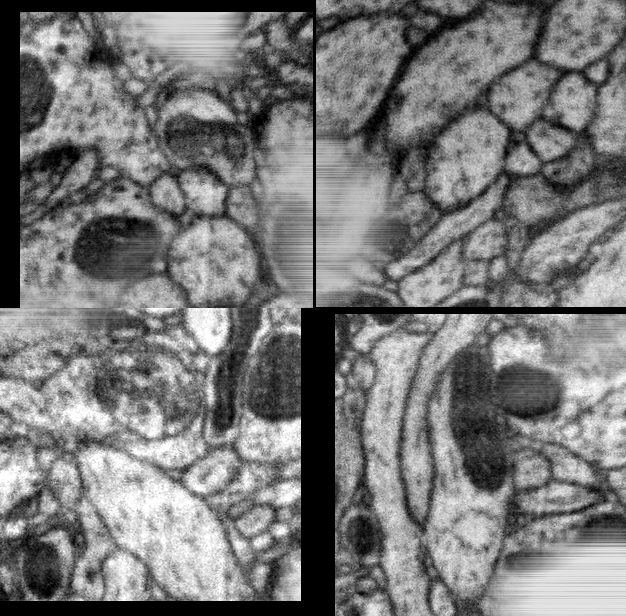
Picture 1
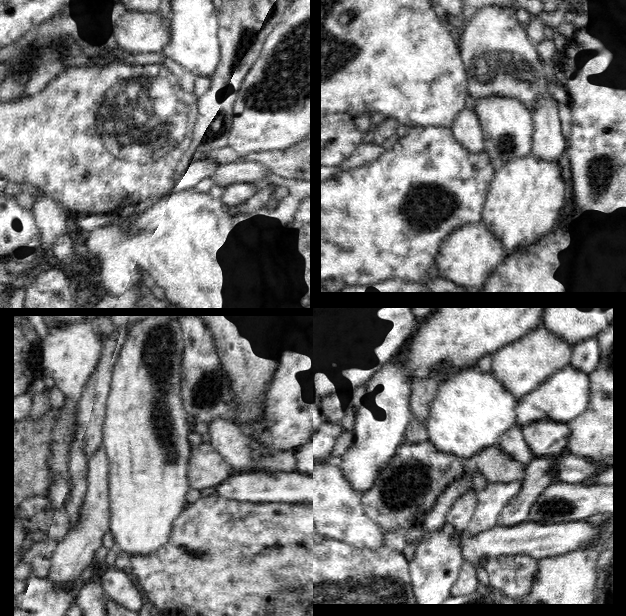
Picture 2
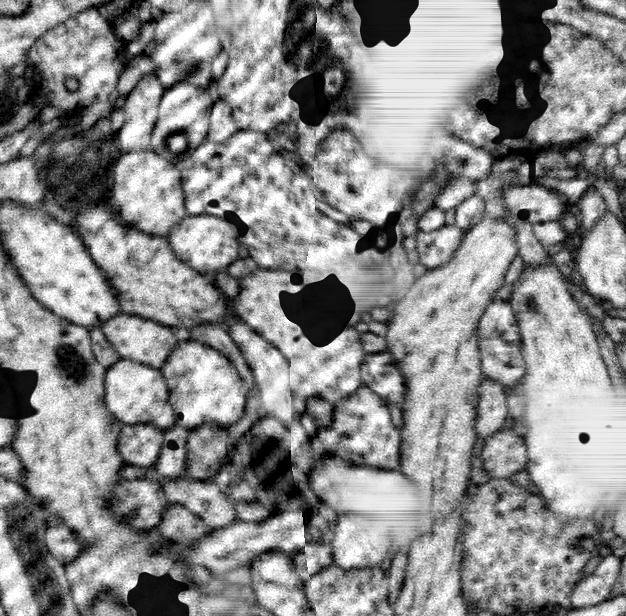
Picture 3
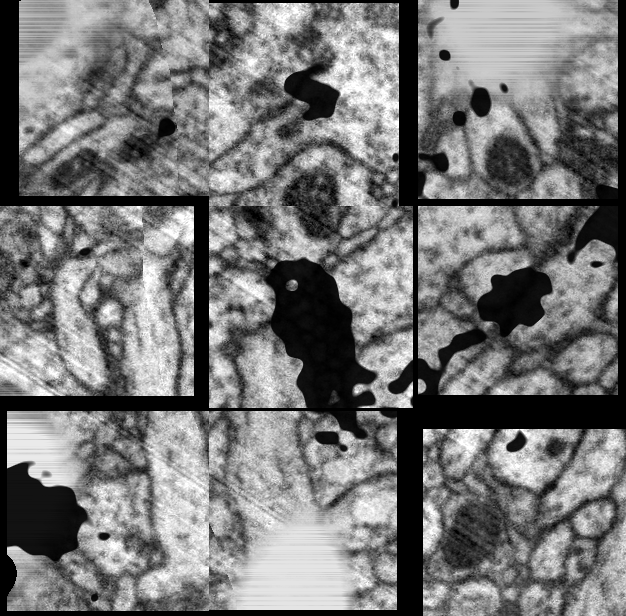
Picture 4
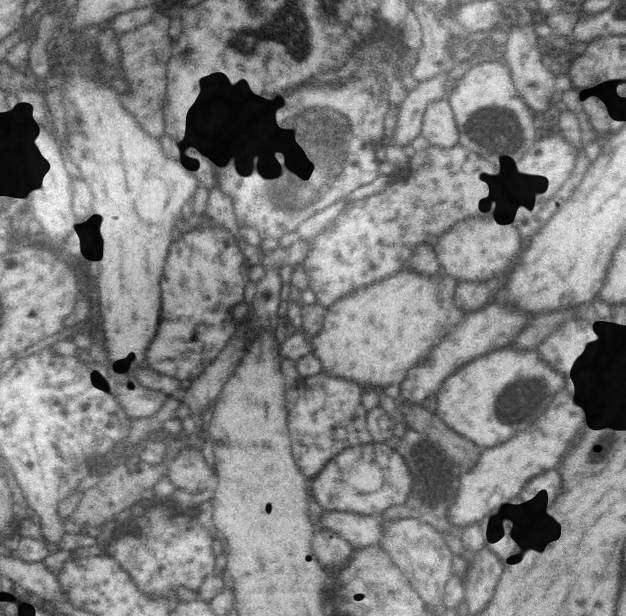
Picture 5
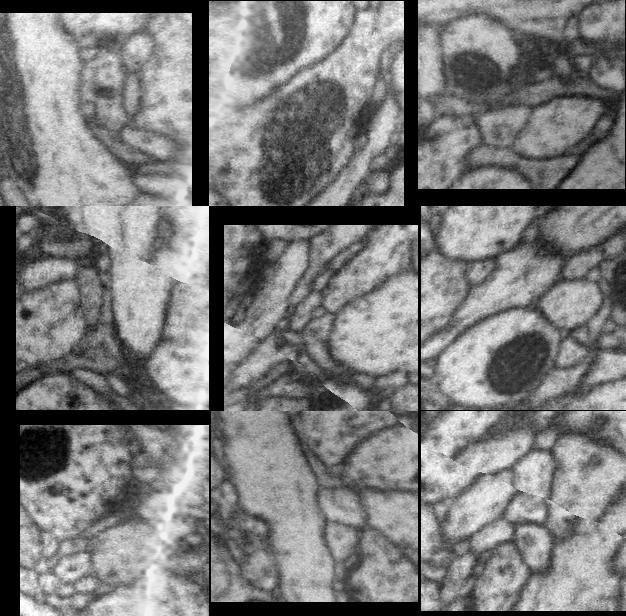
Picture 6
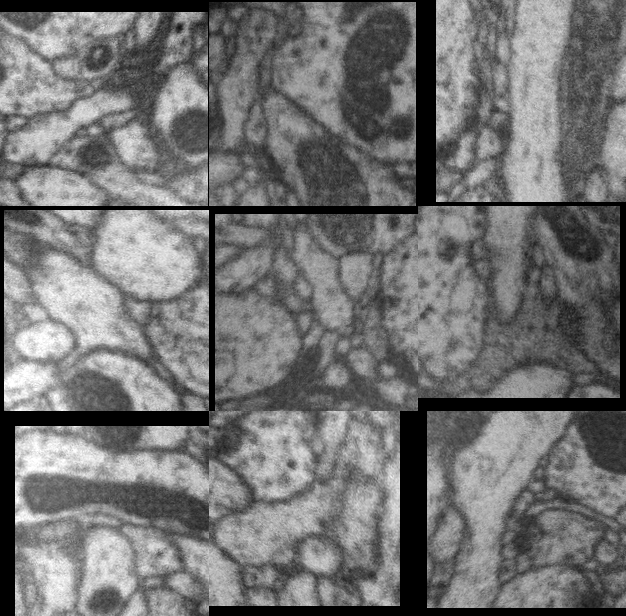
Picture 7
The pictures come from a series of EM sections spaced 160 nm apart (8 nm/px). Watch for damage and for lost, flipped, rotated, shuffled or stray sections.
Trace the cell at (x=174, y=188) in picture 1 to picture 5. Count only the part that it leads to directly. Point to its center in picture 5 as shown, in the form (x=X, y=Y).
(x=440, y=130)

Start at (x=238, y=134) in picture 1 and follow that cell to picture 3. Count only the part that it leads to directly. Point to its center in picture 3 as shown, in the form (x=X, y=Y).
(x=187, y=44)

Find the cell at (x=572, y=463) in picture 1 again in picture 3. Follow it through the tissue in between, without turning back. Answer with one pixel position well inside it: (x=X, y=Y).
(x=491, y=414)

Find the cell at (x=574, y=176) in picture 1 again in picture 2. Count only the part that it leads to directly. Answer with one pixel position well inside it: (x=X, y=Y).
(x=539, y=472)

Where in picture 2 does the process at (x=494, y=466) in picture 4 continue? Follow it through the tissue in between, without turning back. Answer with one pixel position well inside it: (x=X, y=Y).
(x=472, y=411)

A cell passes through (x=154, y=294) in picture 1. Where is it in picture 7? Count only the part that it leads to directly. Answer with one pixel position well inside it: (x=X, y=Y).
(x=150, y=261)

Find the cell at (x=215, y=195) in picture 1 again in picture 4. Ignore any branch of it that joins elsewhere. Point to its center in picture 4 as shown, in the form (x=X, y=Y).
(x=502, y=151)

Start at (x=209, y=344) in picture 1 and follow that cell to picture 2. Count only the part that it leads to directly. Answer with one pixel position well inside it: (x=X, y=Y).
(x=195, y=43)

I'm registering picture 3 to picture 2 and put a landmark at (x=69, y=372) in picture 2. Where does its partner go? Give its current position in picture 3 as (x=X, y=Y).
(x=616, y=308)

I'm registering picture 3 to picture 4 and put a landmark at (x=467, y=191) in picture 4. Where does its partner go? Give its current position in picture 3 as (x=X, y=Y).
(x=218, y=143)

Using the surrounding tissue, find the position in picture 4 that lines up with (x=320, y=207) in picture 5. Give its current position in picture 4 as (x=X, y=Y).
(x=345, y=243)

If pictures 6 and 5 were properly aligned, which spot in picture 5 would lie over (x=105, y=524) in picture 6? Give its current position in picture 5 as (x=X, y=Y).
(x=77, y=482)

